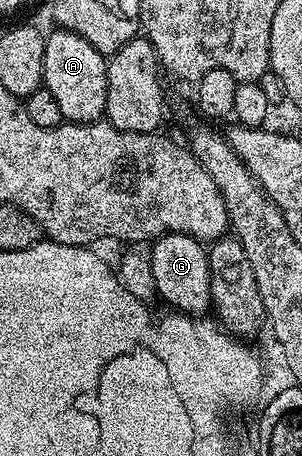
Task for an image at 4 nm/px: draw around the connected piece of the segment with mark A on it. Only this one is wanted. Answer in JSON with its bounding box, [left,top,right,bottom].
[43,28,108,124]

